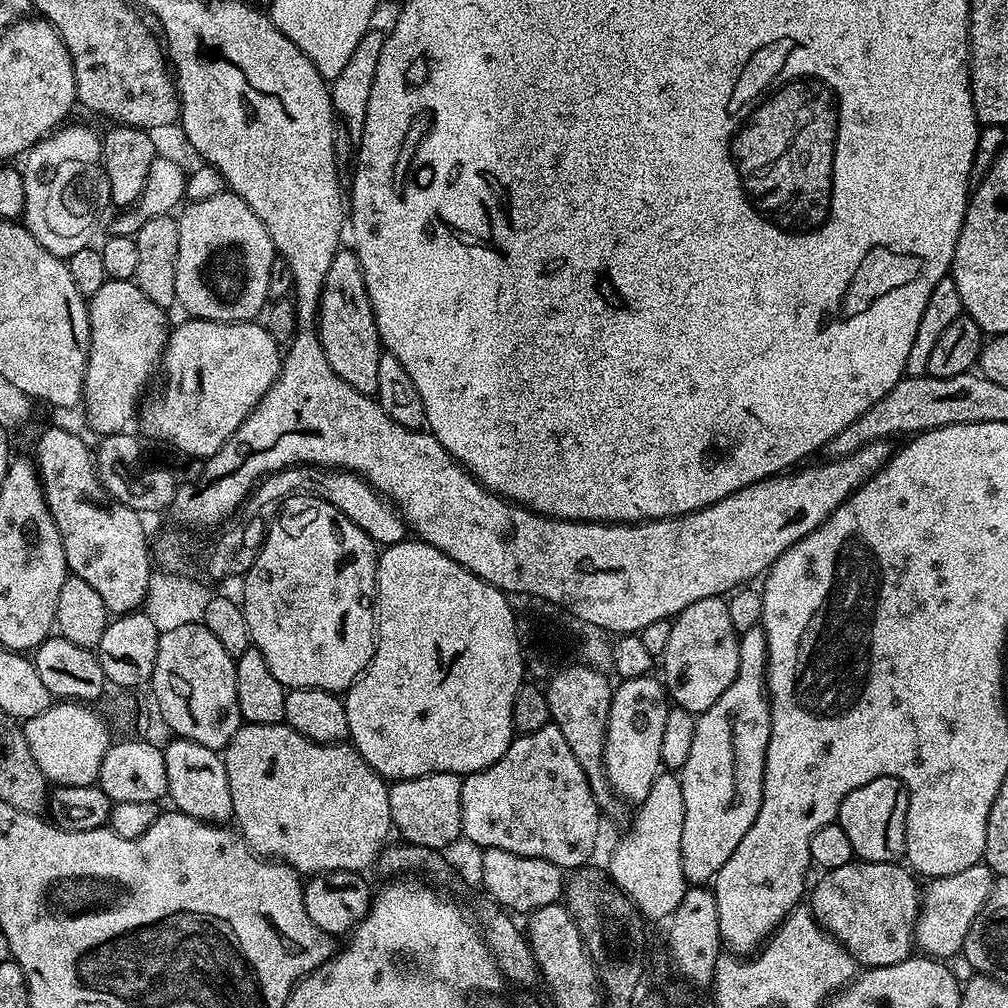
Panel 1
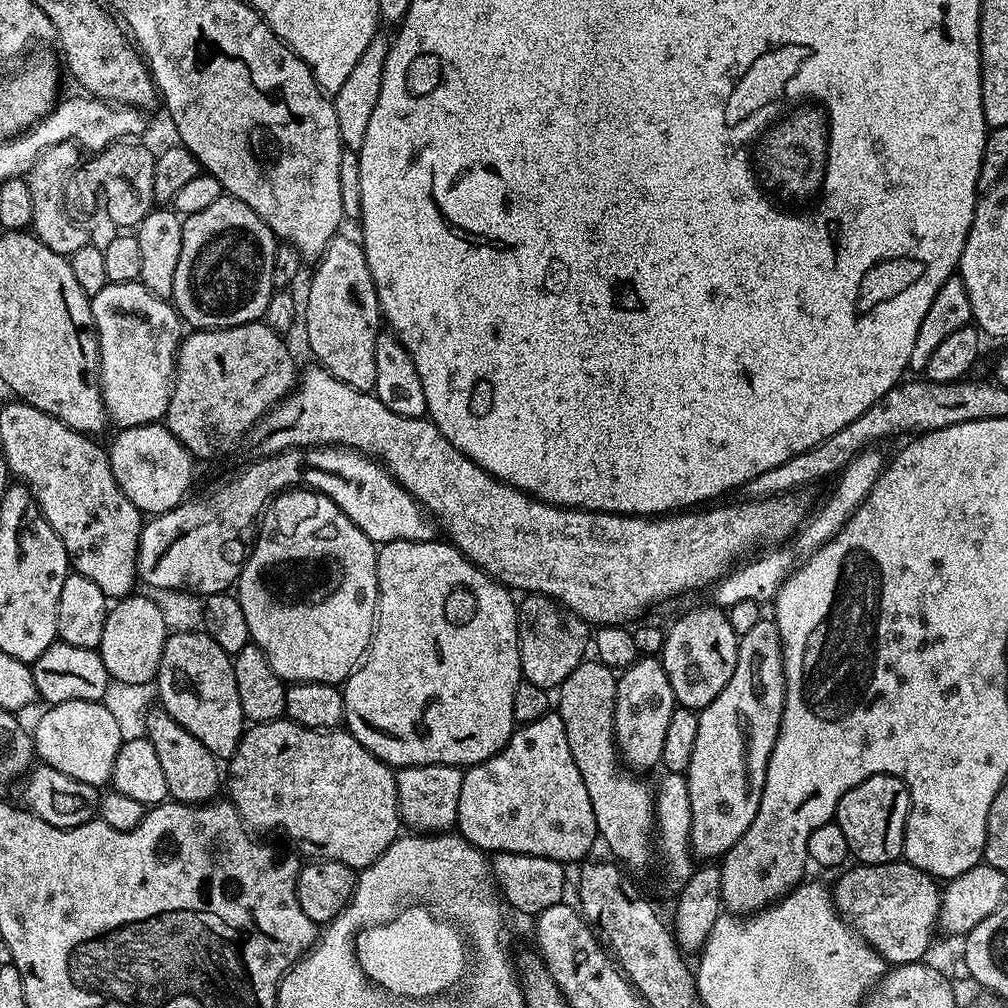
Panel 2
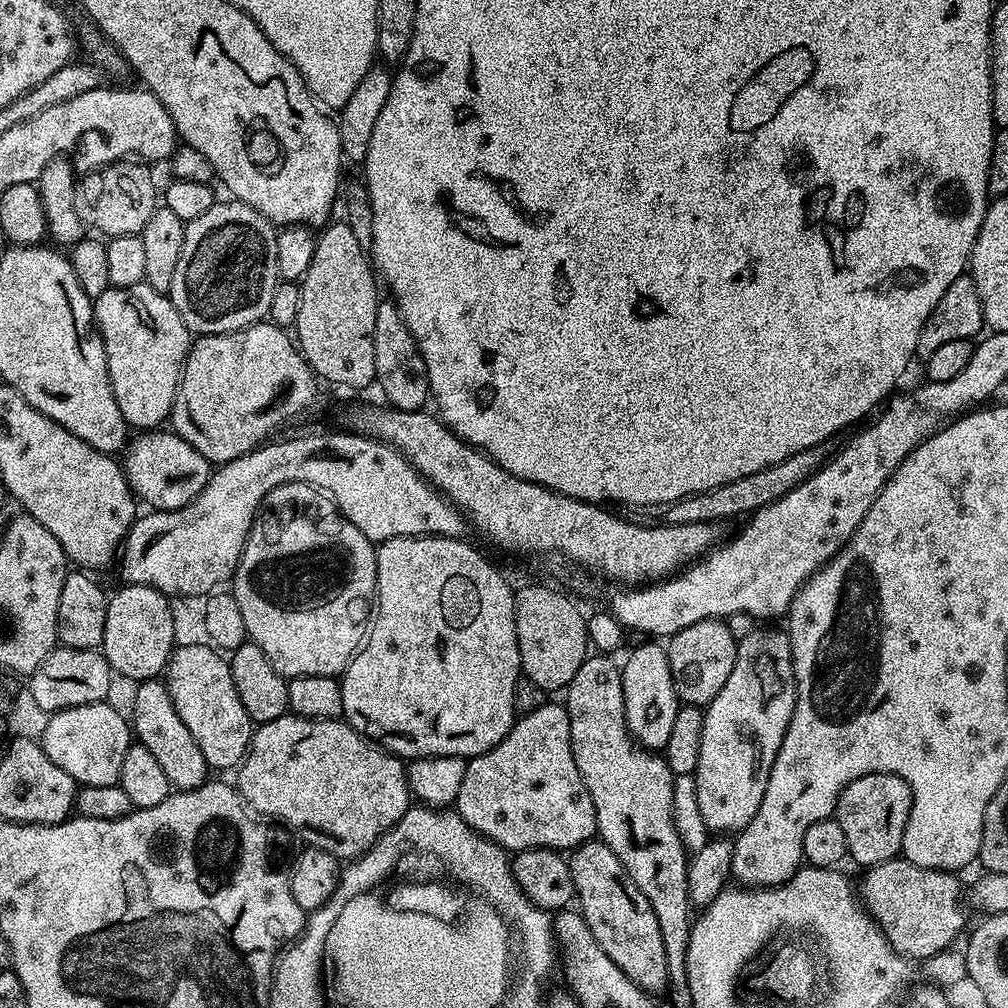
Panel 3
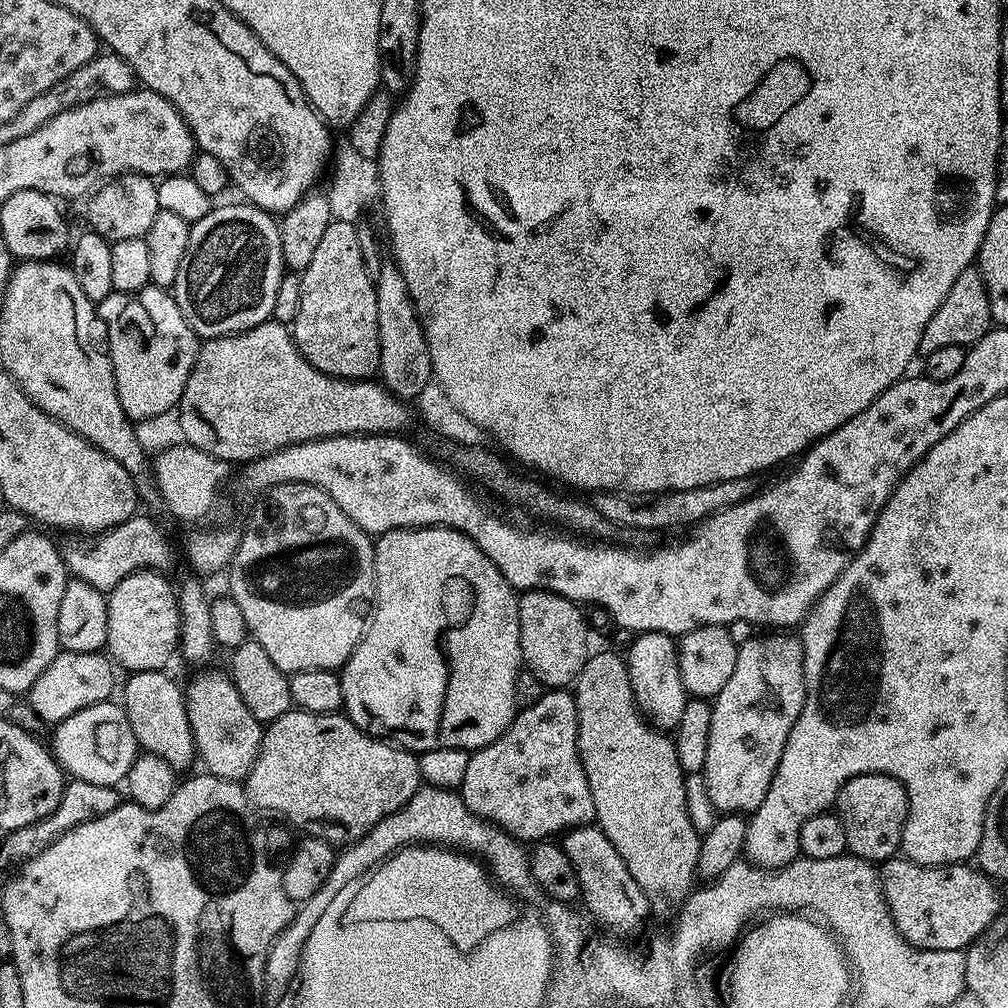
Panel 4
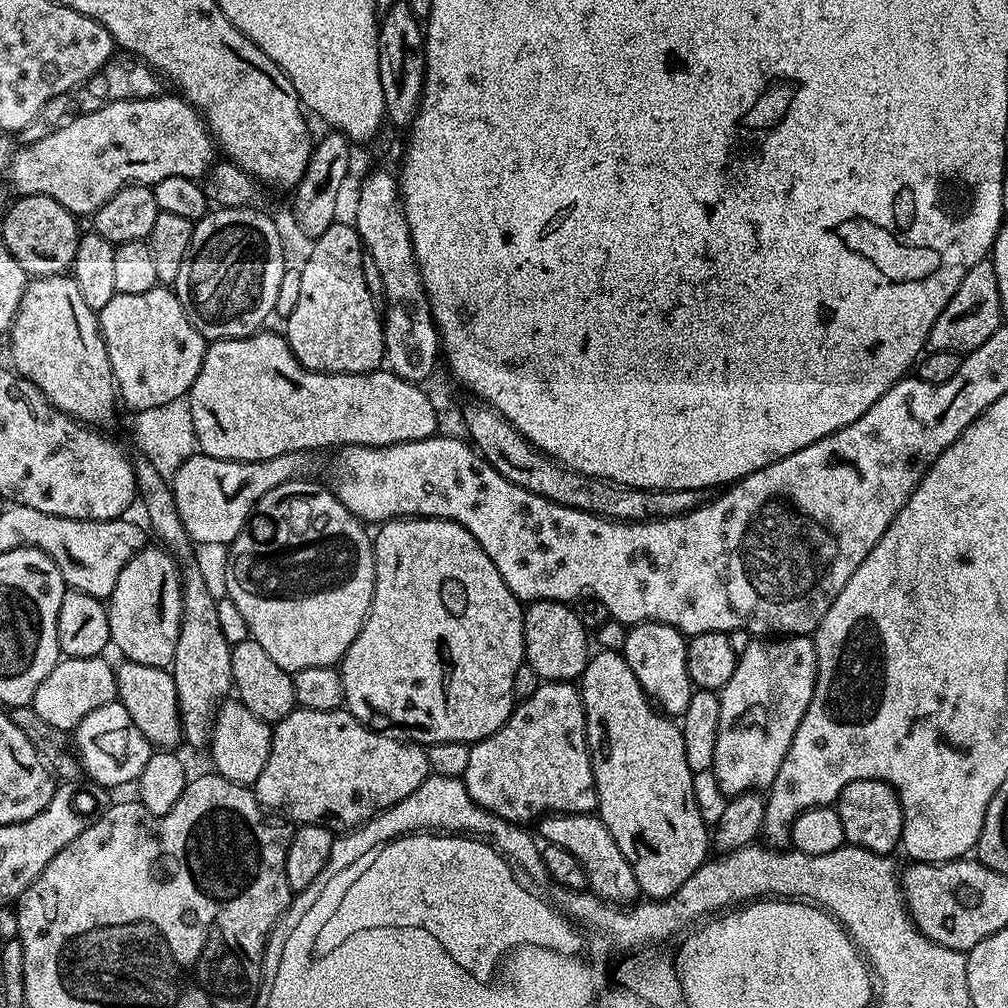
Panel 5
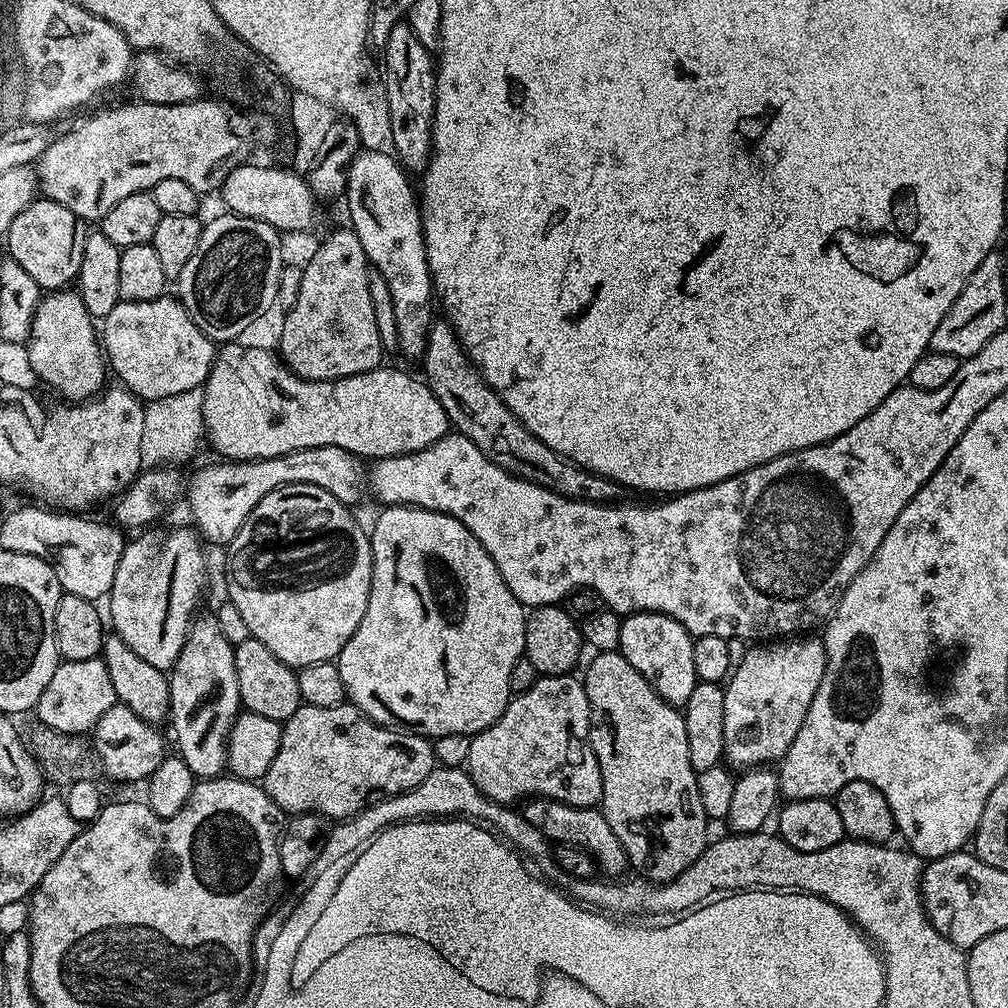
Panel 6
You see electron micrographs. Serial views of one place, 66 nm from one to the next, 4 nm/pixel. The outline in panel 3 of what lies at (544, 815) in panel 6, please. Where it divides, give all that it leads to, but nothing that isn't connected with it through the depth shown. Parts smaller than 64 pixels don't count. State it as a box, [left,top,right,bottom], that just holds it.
[567,838,670,994]

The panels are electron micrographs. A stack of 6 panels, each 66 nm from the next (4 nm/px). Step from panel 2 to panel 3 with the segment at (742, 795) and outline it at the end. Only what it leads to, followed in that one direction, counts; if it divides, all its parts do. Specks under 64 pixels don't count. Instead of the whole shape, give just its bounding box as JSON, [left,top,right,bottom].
[694,626,796,834]

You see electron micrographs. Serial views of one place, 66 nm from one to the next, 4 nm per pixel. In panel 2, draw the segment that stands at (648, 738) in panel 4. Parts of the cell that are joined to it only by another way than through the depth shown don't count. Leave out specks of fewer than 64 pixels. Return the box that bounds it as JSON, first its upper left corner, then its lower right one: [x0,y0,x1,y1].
[558,659,656,870]

